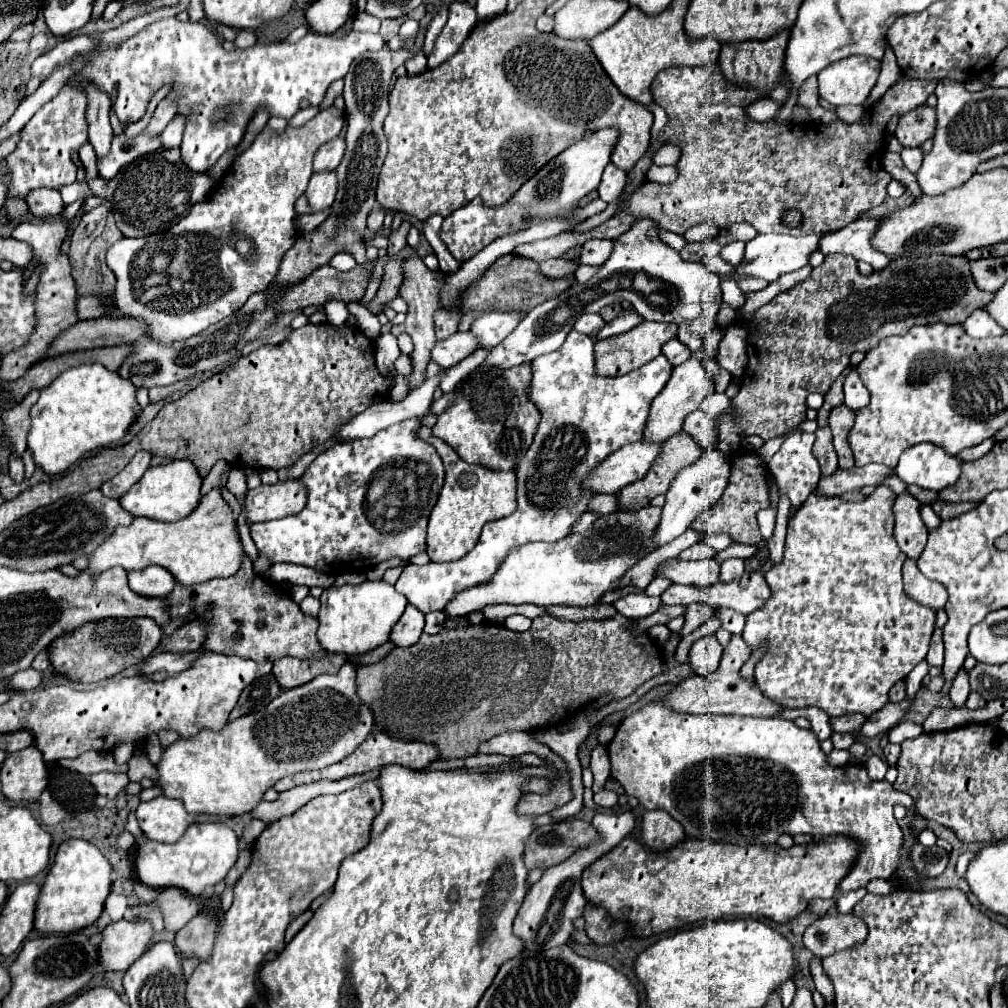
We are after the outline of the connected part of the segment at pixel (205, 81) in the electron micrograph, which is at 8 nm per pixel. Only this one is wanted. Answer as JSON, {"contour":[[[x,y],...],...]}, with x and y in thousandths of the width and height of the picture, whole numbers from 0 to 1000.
{"contour":[[[168,17],[144,27],[124,43],[98,51],[72,78],[92,82],[98,88],[106,90],[112,100],[112,110],[122,124],[138,120],[144,114],[150,96],[162,84],[172,82],[172,88],[180,90],[182,94],[178,100],[178,114],[186,116],[186,128],[179,144],[181,160],[184,164],[188,164],[188,168],[195,172],[203,172],[227,146],[235,146],[239,142],[247,118],[259,106],[265,106],[273,116],[289,118],[297,110],[299,98],[307,98],[311,104],[318,104],[318,100],[322,98],[324,86],[330,80],[342,76],[350,59],[354,59],[362,51],[378,49],[380,43],[382,39],[376,33],[348,31],[342,39],[334,39],[330,35],[318,35],[309,31],[295,43],[285,43],[285,41],[267,43],[267,45],[255,43],[247,49],[223,51],[219,45],[219,37],[213,35],[207,27],[199,23],[189,23],[189,21],[180,23],[174,17]]]}

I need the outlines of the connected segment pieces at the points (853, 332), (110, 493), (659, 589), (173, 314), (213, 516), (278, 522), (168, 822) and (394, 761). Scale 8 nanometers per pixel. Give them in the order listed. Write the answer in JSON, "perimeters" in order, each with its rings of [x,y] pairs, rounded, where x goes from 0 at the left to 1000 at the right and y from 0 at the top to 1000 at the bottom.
{"perimeters":[[[[820,253],[818,259],[807,267],[805,275],[799,277],[797,281],[785,285],[783,289],[777,289],[773,291],[767,299],[763,299],[761,303],[757,303],[745,316],[739,316],[739,314],[733,314],[731,316],[731,322],[737,322],[743,332],[741,332],[741,366],[739,366],[739,372],[737,372],[737,380],[735,380],[735,388],[733,392],[727,396],[727,402],[729,406],[733,408],[733,414],[729,416],[713,416],[711,422],[713,422],[713,441],[711,445],[717,447],[717,449],[725,449],[727,445],[733,443],[733,438],[737,432],[755,432],[757,438],[763,438],[771,432],[779,432],[783,428],[787,428],[791,422],[795,422],[801,414],[801,402],[799,402],[799,394],[803,390],[820,390],[824,380],[832,374],[832,370],[842,362],[842,354],[848,350],[848,348],[864,348],[866,344],[872,342],[874,336],[882,334],[882,332],[894,332],[894,330],[900,330],[900,326],[904,326],[906,322],[920,322],[920,320],[953,320],[957,318],[957,314],[961,314],[961,311],[965,311],[967,307],[973,307],[973,303],[977,303],[977,299],[981,299],[981,291],[973,291],[967,283],[965,283],[965,277],[961,275],[961,259],[957,255],[934,255],[934,253],[914,253],[914,255],[890,255],[890,259],[884,259],[876,269],[870,269],[862,275],[856,275],[852,269],[850,269],[850,263],[848,263],[848,257],[842,255],[842,253]]],[[[138,447],[138,449],[128,457],[128,461],[126,461],[122,467],[118,467],[110,477],[106,477],[106,479],[100,481],[102,491],[104,491],[104,493],[110,493],[110,495],[122,493],[122,491],[130,485],[130,481],[134,481],[134,479],[142,473],[142,469],[144,469],[146,463],[148,463],[148,457],[150,457],[150,449]]],[[[650,572],[644,580],[642,580],[642,584],[640,584],[640,588],[642,590],[656,590],[658,586],[660,586],[660,582],[664,582],[666,580],[666,576],[664,574],[656,574],[656,572]]],[[[332,104],[316,110],[299,126],[285,124],[281,132],[263,126],[253,140],[241,152],[237,152],[231,168],[217,180],[219,184],[213,186],[205,199],[191,203],[188,213],[182,215],[174,225],[142,237],[122,235],[110,243],[106,249],[106,263],[116,273],[114,297],[118,309],[144,318],[148,324],[148,336],[168,340],[199,330],[207,322],[213,322],[239,307],[239,303],[243,303],[251,291],[263,289],[275,273],[283,249],[287,249],[295,237],[295,227],[291,223],[295,215],[293,199],[299,195],[299,191],[303,191],[311,172],[309,148],[316,148],[322,140],[334,136],[338,126],[340,110],[336,110]]],[[[211,485],[184,515],[166,519],[146,513],[134,513],[130,521],[114,525],[114,529],[90,549],[90,559],[86,564],[90,568],[100,568],[110,563],[134,566],[148,561],[160,561],[170,566],[180,580],[193,580],[209,576],[213,572],[233,570],[239,563],[241,551],[243,549],[235,529],[233,509],[221,495],[219,487]]],[[[402,416],[376,428],[368,436],[354,436],[344,439],[340,438],[318,449],[299,473],[307,489],[303,505],[295,511],[249,521],[249,533],[255,541],[257,551],[265,553],[269,561],[293,559],[324,568],[364,568],[382,555],[408,555],[410,551],[420,549],[426,509],[438,489],[441,465],[432,443],[416,438],[416,424],[416,416]]],[[[164,789],[146,797],[138,797],[134,807],[142,828],[160,836],[174,836],[191,816],[191,809],[184,805],[182,797]]],[[[370,727],[362,737],[358,737],[358,741],[348,747],[342,755],[334,757],[334,759],[328,759],[324,763],[318,763],[318,765],[311,765],[311,767],[295,767],[291,771],[283,771],[279,773],[273,783],[275,785],[285,785],[289,781],[295,781],[295,779],[303,779],[303,777],[311,777],[311,775],[318,775],[318,773],[324,773],[324,775],[336,775],[336,773],[342,773],[342,771],[350,771],[350,769],[358,769],[358,767],[364,767],[368,763],[374,763],[374,761],[380,761],[380,759],[398,759],[398,761],[404,761],[404,763],[420,763],[424,761],[426,757],[434,755],[438,751],[438,745],[432,741],[432,739],[426,739],[426,737],[418,737],[418,735],[396,735],[396,733],[390,733],[382,727]]]]}

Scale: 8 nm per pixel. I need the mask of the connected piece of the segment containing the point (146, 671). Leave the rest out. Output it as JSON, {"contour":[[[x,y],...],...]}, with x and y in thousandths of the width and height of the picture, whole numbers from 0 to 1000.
{"contour":[[[195,644],[195,646],[188,646],[188,648],[160,648],[160,650],[150,650],[142,662],[140,668],[144,672],[150,672],[154,676],[162,676],[164,672],[170,672],[174,668],[180,668],[184,664],[188,664],[193,654],[203,648],[205,644]]]}

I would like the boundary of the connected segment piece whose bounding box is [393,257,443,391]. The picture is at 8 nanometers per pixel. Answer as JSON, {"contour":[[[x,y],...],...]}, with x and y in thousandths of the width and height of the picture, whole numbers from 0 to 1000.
{"contour":[[[408,255],[408,257],[400,259],[400,283],[398,283],[396,293],[406,301],[406,311],[404,311],[402,320],[392,322],[390,328],[402,328],[404,332],[410,334],[410,340],[412,340],[412,346],[410,346],[410,352],[408,352],[410,368],[408,368],[406,374],[402,374],[402,380],[404,380],[406,388],[420,382],[422,366],[424,366],[424,360],[428,356],[428,346],[434,340],[430,311],[434,309],[434,289],[438,289],[438,283],[439,283],[439,273],[432,271],[432,269],[426,269],[416,255]]]}

